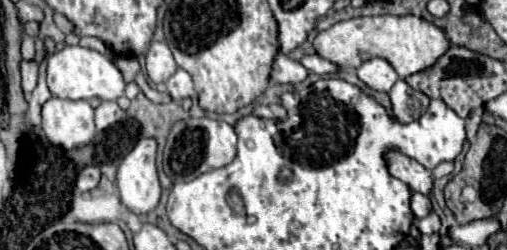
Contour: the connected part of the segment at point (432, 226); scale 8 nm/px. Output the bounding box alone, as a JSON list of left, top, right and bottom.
[413,212,441,234]

